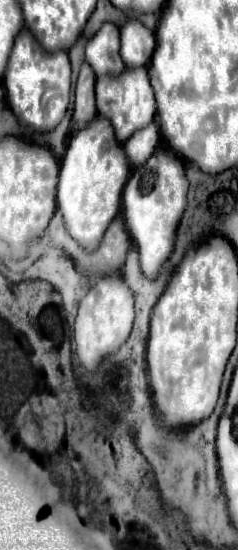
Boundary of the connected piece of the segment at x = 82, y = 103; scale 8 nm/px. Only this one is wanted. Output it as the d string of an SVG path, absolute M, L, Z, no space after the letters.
M82 64L74 90L74 114L72 114L74 132L86 128L86 124L90 124L90 120L94 120L94 116L98 114L94 100L94 84L96 84L96 76L90 64Z

